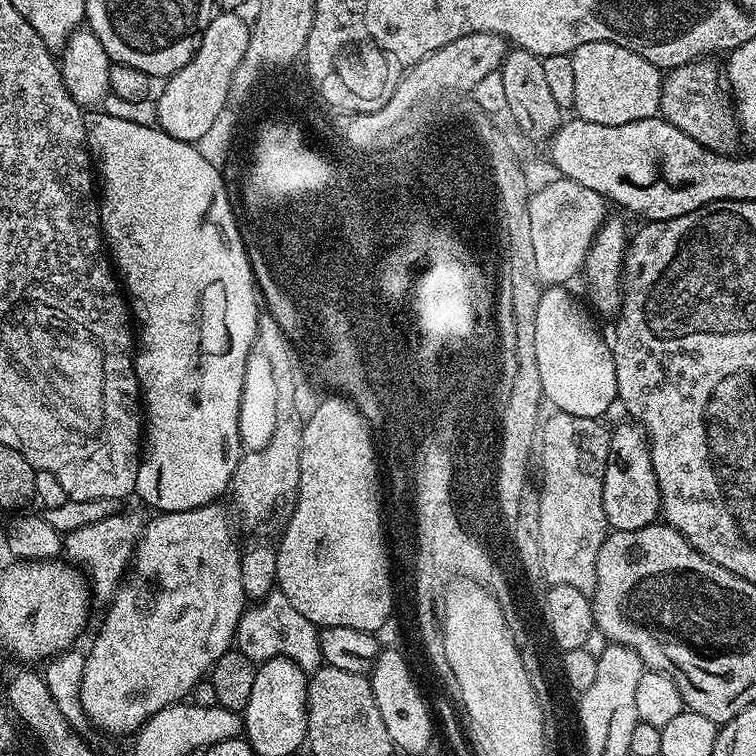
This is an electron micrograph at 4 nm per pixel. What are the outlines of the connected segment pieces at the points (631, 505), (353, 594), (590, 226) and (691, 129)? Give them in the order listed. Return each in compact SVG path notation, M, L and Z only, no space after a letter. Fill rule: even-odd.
M627 423L611 429L606 474L602 478L602 510L606 510L606 522L613 532L642 530L642 526L657 523L661 515L658 478L648 449L648 438L641 425Z
M328 394L324 401L317 406L316 409L311 413L307 413L304 429L302 430L302 462L300 463L300 485L296 488L296 495L294 497L294 505L296 504L296 509L292 512L292 517L288 520L288 525L284 528L284 533L281 534L280 540L276 544L276 588L282 594L286 594L286 598L290 598L290 606L294 606L294 610L298 610L298 614L302 614L302 618L306 618L312 624L315 624L317 628L349 628L350 630L362 630L363 632L371 632L373 634L379 633L379 628L387 622L388 619L393 619L394 609L393 609L393 596L392 596L392 575L390 571L390 552L386 547L386 524L382 519L382 484L378 479L376 481L376 474L378 476L378 451L373 439L373 431L368 425L368 422L364 420L363 414L355 407L352 401L345 398L340 394Z
M555 178L533 191L528 197L532 210L532 240L536 240L536 260L540 260L541 283L567 285L581 275L584 259L596 237L596 231L606 219L605 197L582 186L582 182Z
M701 58L692 61L691 64L671 69L662 80L660 112L663 119L678 126L678 130L690 134L690 138L697 140L704 148L728 154L733 151L732 147L736 144L738 120L722 87L721 69L719 72L712 62L711 59Z

